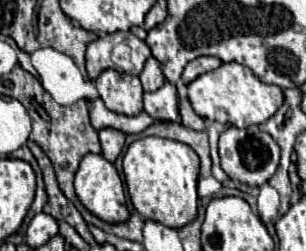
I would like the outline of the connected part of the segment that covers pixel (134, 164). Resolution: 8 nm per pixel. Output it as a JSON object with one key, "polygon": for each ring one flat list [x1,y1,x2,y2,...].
{"polygon":[[140,138,124,154,124,176,136,212,146,220,156,220,168,228,182,228,196,218,196,180,200,172,198,154,182,142,168,138]]}

